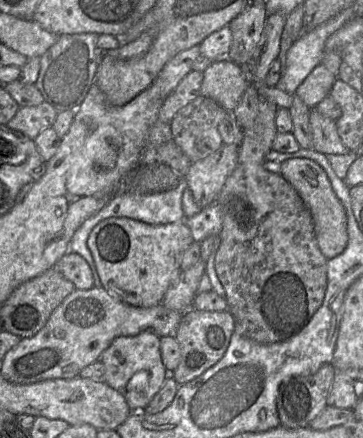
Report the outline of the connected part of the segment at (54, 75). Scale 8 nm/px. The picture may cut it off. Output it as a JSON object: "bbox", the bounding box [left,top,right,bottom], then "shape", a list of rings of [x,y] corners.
{"bbox":[35,33,101,113],"shape":[[[97,33],[59,35],[57,41],[40,57],[40,72],[35,86],[41,92],[44,101],[59,113],[75,112],[95,83],[95,75],[101,59],[101,52],[96,46],[98,37]]]}

